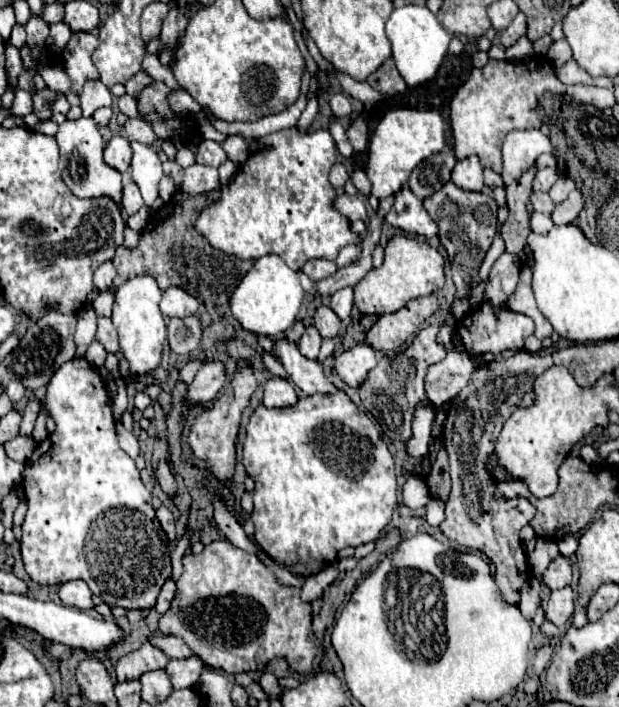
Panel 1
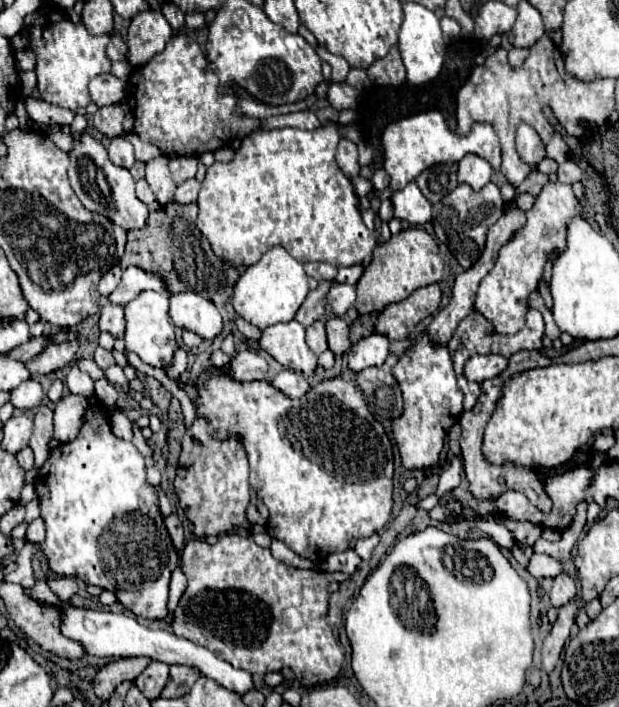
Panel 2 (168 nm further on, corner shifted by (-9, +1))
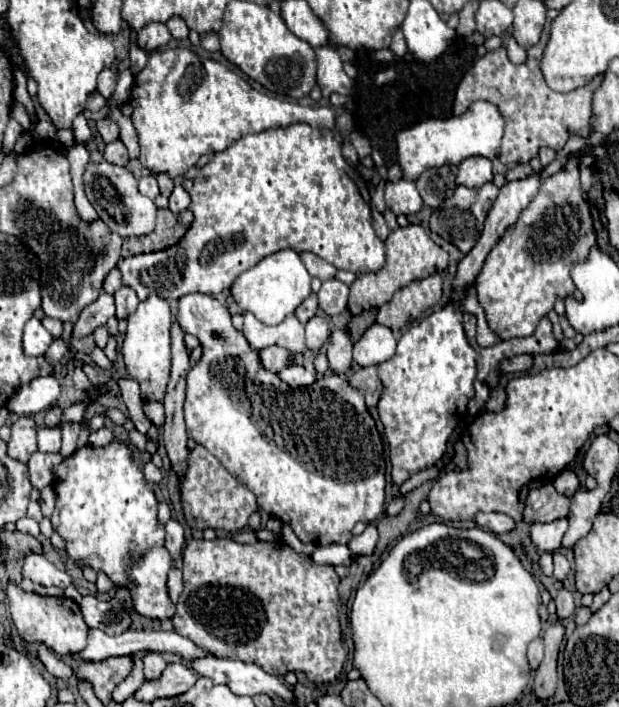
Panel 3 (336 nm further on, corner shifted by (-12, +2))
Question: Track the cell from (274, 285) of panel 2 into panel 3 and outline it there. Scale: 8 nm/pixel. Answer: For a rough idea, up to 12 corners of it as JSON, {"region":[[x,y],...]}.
{"region":[[280,249],[230,287],[264,325],[312,293],[300,255]]}

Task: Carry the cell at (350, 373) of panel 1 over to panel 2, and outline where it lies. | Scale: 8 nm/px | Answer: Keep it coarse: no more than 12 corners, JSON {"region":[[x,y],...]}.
{"region":[[373,332],[351,346],[353,372],[381,366],[389,356],[389,338]]}

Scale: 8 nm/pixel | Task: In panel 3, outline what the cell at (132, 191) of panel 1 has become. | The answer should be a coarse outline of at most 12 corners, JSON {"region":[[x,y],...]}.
{"region":[[154,175],[140,179],[140,193],[154,199],[160,195]]}

